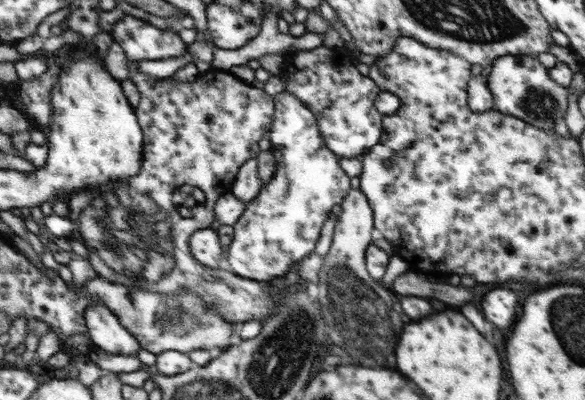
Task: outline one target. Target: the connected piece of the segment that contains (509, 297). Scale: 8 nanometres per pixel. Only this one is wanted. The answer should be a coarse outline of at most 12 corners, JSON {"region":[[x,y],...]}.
{"region":[[491,286],[481,312],[499,328],[511,326],[519,312],[513,290]]}

